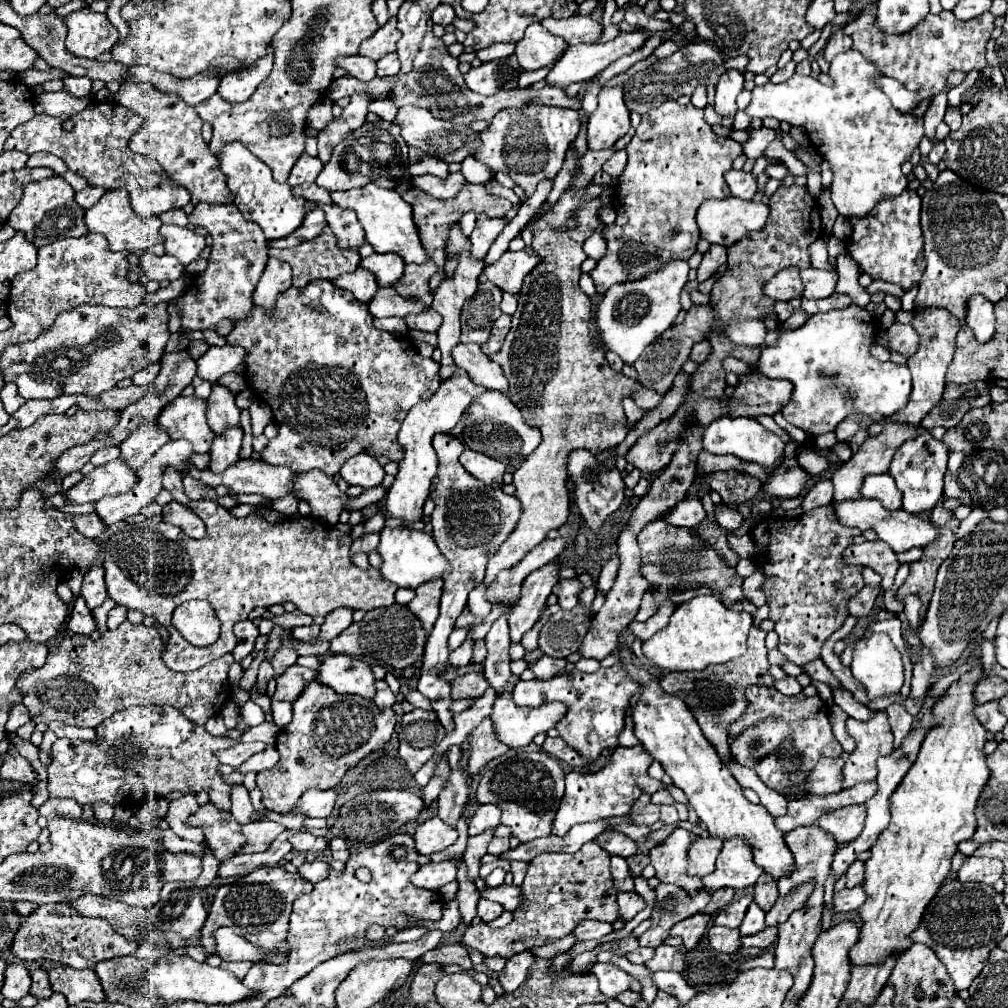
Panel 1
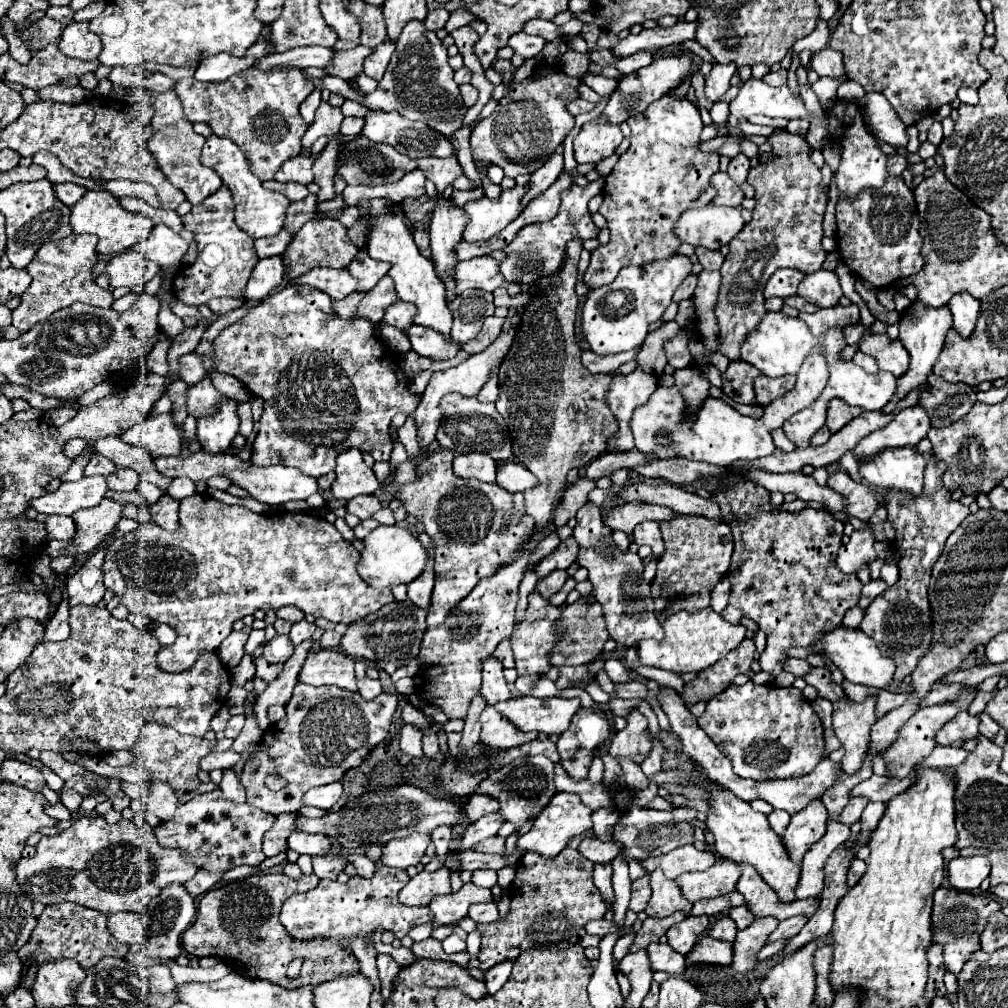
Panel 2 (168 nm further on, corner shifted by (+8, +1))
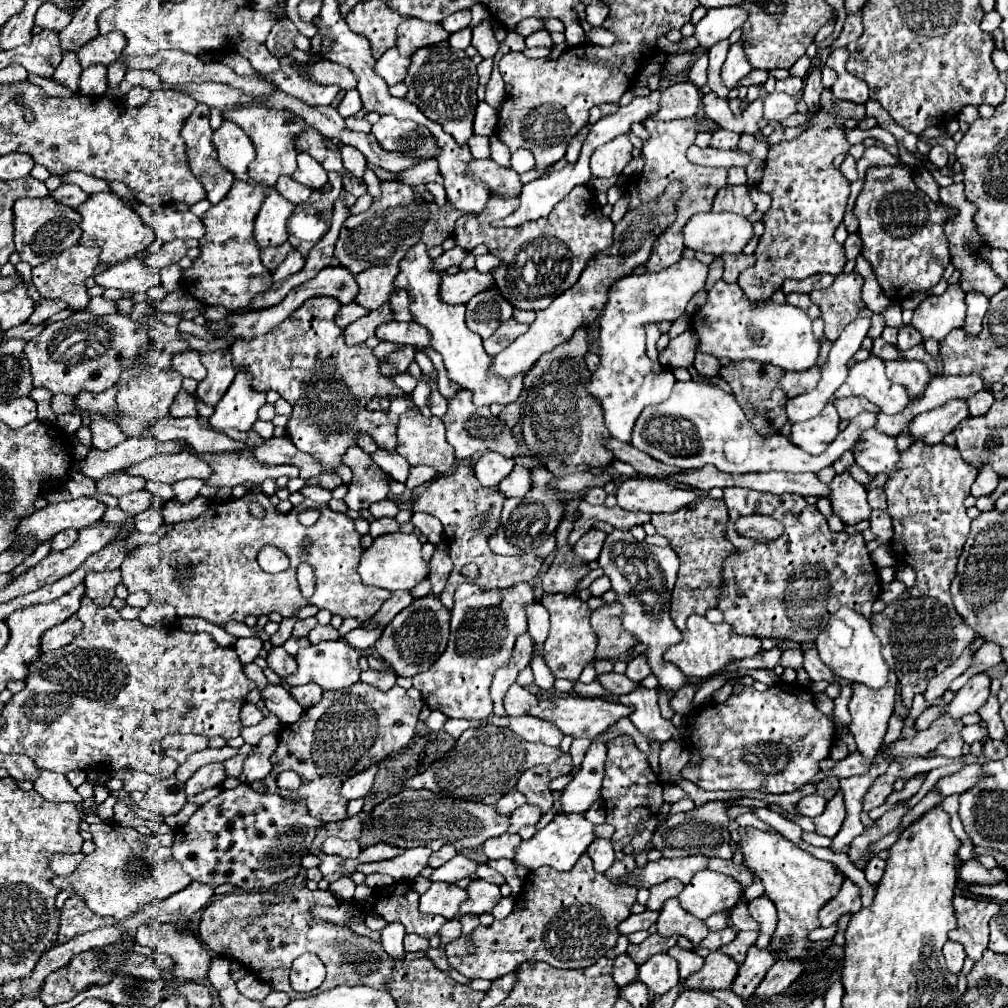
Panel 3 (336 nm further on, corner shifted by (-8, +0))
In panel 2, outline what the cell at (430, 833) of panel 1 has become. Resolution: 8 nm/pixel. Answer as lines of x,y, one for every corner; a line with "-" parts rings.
410,833
404,839
394,839
384,845
384,853
380,863
392,869
408,869
410,865
418,865
426,847
430,845
430,837
422,833

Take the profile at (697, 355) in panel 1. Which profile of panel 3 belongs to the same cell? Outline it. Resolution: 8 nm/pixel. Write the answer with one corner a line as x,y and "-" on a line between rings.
686,330
684,334
680,334
678,338
672,338
670,344
666,346
666,350
660,354
660,364
668,366
668,368
690,368
694,364
694,356
696,356
696,334
694,330

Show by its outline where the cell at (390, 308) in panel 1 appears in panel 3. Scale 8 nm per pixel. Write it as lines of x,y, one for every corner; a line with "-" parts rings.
352,302
352,304
346,304
346,306
342,306
342,308
338,310
338,314
336,314
336,324
342,326
342,328
346,328
348,324
352,324
354,320
358,320
358,318
362,318
362,316
366,316
366,314
368,314
368,308

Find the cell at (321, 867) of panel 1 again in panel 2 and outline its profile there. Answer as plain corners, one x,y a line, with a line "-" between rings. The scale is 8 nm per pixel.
328,853
324,857
312,857
314,873
318,879
336,881
338,875
342,873
342,869
346,867
346,863
348,863
348,859
344,859
340,853

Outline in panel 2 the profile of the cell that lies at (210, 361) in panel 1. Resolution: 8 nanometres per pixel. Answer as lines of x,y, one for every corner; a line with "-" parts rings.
188,353
184,357
180,357
180,367
178,367
178,377
186,383
186,385
196,385
198,381
202,381
206,377
206,371
202,367
202,361
196,353

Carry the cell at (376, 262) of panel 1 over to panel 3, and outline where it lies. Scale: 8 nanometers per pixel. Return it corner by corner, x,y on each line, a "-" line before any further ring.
370,266
368,270
360,272
356,276
356,282
360,286
360,294
356,296
356,302
366,306
368,310
380,308
384,302
392,298
394,288
394,278
400,272
398,266

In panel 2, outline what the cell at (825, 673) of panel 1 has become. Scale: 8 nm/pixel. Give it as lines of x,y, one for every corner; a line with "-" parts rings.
786,659
786,661
784,661
784,671
794,673
796,677
802,677
802,673
806,675
810,669
812,669
812,667
810,667
804,659

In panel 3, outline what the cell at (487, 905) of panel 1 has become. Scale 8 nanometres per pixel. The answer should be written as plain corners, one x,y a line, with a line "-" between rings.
508,896
508,898
502,898
496,906
494,906
494,910
492,910
492,916
496,918
496,920
502,920
502,918
506,918
510,912
512,912
512,906
514,906
514,900

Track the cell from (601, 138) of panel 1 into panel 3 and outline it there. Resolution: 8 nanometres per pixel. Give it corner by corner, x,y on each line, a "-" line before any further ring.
628,134
616,136
614,140
598,146
590,160
592,174
600,176
600,178
620,174
624,170
624,166
632,160
632,150
634,150
634,146
632,146

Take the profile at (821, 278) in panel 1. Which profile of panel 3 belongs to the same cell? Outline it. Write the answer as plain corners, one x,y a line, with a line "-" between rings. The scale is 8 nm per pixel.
842,272
834,278
832,286
810,292
812,302
818,304
822,310
822,320
826,324
824,334
830,340
836,340
840,336
840,330
844,330
844,326
848,326
858,316
858,310
864,306
860,298
862,282
864,280
858,272

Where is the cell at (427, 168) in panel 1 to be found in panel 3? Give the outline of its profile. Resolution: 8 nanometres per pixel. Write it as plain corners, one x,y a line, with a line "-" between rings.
472,160
464,170
466,178
480,180
486,184
488,192
500,198
516,198
522,190
520,178
514,170
498,166
494,160

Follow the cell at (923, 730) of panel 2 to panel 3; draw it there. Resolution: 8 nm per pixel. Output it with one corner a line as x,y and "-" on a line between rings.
984,672
976,674
974,678
968,680
968,684
964,684
958,690
956,698
948,704
946,714
954,720
960,720
964,714
978,712
978,708
984,706
988,696
990,696
990,678

